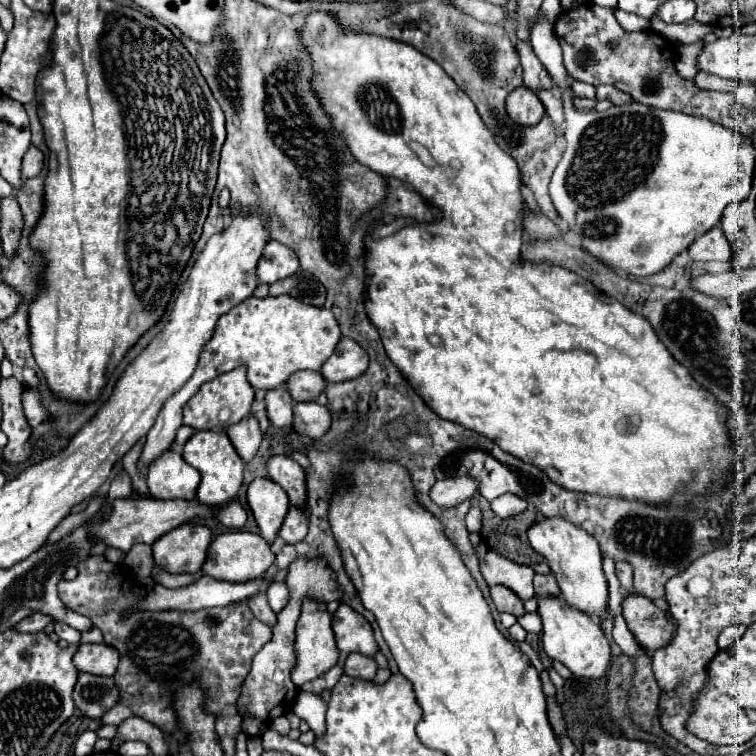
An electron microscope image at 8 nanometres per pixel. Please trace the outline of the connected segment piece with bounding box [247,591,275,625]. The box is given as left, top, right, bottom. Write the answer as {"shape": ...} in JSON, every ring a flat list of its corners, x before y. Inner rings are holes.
{"shape":[[261,591,261,593,255,593,253,597,249,597,249,599,247,599,247,605,249,605,249,609,253,611,253,615,255,615,257,619,261,619,263,623,267,623,267,625,273,625,273,623,275,623,275,613,271,611,271,607,269,607,267,597,265,597,263,591]]}

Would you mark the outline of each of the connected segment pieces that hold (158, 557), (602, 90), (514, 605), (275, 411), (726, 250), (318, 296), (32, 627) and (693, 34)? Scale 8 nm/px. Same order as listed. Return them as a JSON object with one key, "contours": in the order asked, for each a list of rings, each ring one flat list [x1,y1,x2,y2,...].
{"contours":[[[183,523,153,543,155,565,167,573,197,573,211,545,211,529]],[[599,85,597,87,597,99,609,99,615,105,625,105,631,101,631,95,619,91,615,85]],[[493,585,491,587,491,599,493,599,497,611,507,611,507,613,511,613,515,617,525,613,523,601,511,589,507,589,503,585]],[[285,387,269,389,265,395,265,405,267,405,267,417,275,427,279,427,279,429,291,427,293,399,291,399,291,395,287,395]],[[715,225,701,237,697,237,691,247,689,255,693,261,723,261,727,263,731,259,731,245,723,235,721,225]],[[297,271,295,275,269,285,269,295,283,295,283,293,315,307,323,307,325,299,325,287,319,283,319,279,315,279,305,271]],[[33,613,29,617,25,617,23,621,19,621,15,625,15,631,21,631,21,633,37,633,37,631,43,631,53,619,47,617,47,615,39,615,39,613]],[[651,19,651,29,655,29,659,35,667,37,669,41,679,41,683,45,691,45,697,43,701,39,705,39,707,33,711,33,713,29,691,19,687,21,683,27,675,27,675,25,667,25,667,23,659,23,659,19]]]}

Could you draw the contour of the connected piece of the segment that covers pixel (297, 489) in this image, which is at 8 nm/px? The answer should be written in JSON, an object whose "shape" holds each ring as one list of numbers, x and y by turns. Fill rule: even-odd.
{"shape":[[277,455,277,457,269,459,267,471,269,471,269,477,285,489,291,505,295,505,303,513,307,513,307,489,305,489,303,467,287,455]]}

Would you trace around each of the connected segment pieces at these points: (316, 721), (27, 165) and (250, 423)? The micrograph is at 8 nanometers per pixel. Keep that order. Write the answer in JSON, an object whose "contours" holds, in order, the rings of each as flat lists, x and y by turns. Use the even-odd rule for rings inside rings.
{"contours":[[[299,691,297,697,295,697,295,703,293,703,291,711,293,711,299,719,307,721,307,725,311,727,311,731,313,731,317,737,323,735,327,703,321,699,321,695,309,693,309,691]],[[29,147,27,153,23,155,23,163,21,163,21,177,29,179,35,177,39,171,43,169,43,153,37,147]],[[253,413,243,417,239,423,227,427,227,435,243,461,253,459,253,455,257,453,257,449,261,445,261,439,263,439,261,429,259,429,259,421,255,419]]]}

